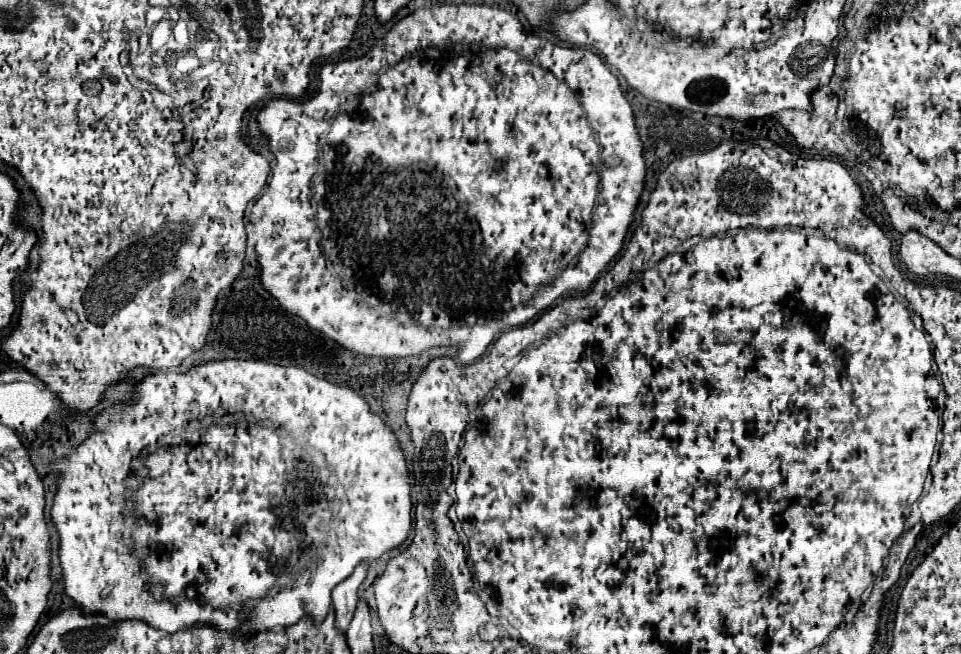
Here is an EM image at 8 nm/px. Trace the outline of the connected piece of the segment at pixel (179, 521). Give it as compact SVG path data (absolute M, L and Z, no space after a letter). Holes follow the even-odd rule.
M216 360L216 362L206 362L198 368L192 368L186 374L168 372L168 374L146 376L140 384L134 386L134 392L138 394L138 400L134 404L116 404L116 406L104 410L102 414L98 414L94 420L96 432L92 432L90 438L82 446L76 448L76 452L72 452L70 456L66 456L62 460L52 462L52 472L60 476L58 494L56 494L54 506L52 506L52 520L60 532L60 564L64 570L66 594L84 612L88 612L88 614L102 612L110 620L144 620L150 626L160 628L160 630L170 632L170 634L184 628L184 626L192 626L196 622L210 622L220 630L232 630L232 628L238 628L242 612L246 612L252 618L252 624L248 624L250 632L252 632L252 628L260 630L260 628L294 624L300 620L300 616L304 616L308 612L316 620L322 620L322 618L326 618L326 614L332 606L330 592L336 584L346 580L358 564L370 564L372 560L380 558L388 550L398 548L406 540L406 536L410 532L410 522L412 522L412 518L410 518L412 500L410 500L410 476L408 476L404 452L400 450L400 444L398 444L394 432L384 424L384 420L380 416L370 412L370 406L352 388L338 386L338 384L332 384L328 380L316 378L298 366L276 366L276 364L258 362L258 360L256 362L254 360ZM194 420L204 420L201 424L204 432L194 432L192 438L184 438L184 444L180 444L180 446L162 446L162 448L158 448L158 452L148 454L148 458L144 462L144 466L148 468L148 476L142 480L142 486L132 494L136 514L146 518L144 522L136 524L134 540L138 544L138 540L142 542L142 538L146 538L146 536L152 538L146 544L148 550L144 552L142 560L146 562L146 572L152 576L152 580L156 582L154 584L150 580L150 576L144 572L140 558L132 554L132 550L136 552L136 544L134 544L134 548L130 548L128 542L124 540L124 508L130 504L130 490L126 490L126 478L132 476L130 466L132 466L132 460L138 458L140 452L144 452L146 448L162 444L166 436L172 436L178 428L184 428ZM332 492L344 492L344 496L340 498L338 506L334 506L334 522L328 528L328 520L332 520L332 508L328 508L328 500L332 500Z

